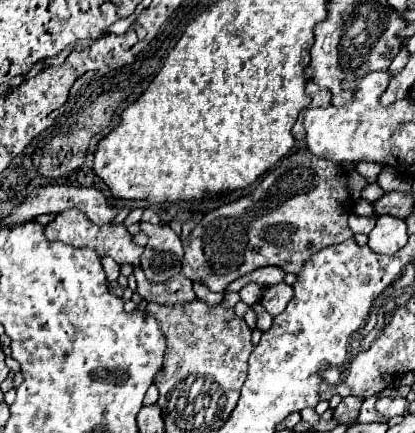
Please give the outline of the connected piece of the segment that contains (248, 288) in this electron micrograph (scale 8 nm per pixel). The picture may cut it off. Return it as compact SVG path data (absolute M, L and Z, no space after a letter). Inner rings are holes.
M247 283L247 285L239 291L239 295L241 295L241 301L243 301L245 305L253 305L253 303L257 303L257 301L261 299L261 285L257 285L257 283Z

